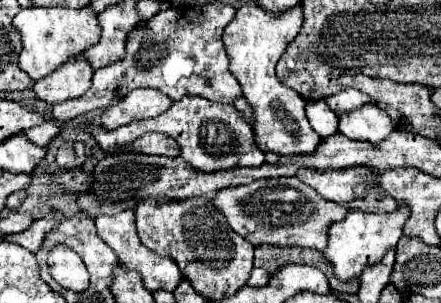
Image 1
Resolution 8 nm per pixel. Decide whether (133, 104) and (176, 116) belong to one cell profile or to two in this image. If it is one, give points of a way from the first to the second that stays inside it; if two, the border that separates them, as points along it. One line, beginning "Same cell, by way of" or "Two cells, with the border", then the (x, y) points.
Two cells, with the border (98, 124), (106, 130), (114, 131), (116, 128), (124, 127), (133, 121), (159, 116), (171, 107), (173, 101)

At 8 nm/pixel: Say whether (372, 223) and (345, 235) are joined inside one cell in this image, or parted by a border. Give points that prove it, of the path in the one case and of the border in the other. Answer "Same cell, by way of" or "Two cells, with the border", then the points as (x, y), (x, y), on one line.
Same cell, by way of (362, 243)

